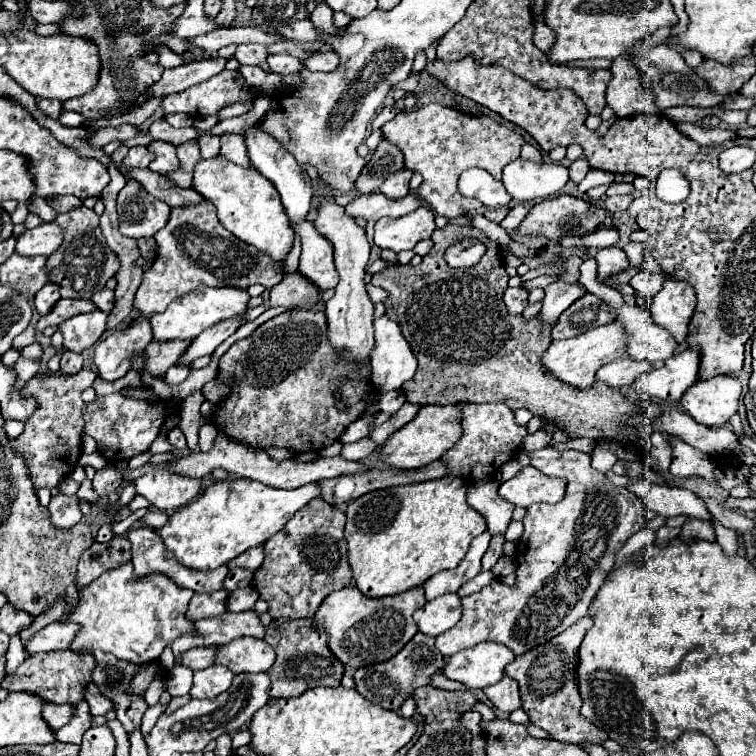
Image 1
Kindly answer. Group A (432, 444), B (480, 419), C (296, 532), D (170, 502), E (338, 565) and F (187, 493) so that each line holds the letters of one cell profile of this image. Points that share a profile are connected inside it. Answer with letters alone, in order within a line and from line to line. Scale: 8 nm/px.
A
B
C E
D F

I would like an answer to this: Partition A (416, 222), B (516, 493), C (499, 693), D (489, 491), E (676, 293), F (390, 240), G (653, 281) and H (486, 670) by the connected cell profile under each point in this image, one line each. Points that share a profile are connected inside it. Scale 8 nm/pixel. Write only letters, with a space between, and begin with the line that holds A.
A F
B
C
D
E
G
H

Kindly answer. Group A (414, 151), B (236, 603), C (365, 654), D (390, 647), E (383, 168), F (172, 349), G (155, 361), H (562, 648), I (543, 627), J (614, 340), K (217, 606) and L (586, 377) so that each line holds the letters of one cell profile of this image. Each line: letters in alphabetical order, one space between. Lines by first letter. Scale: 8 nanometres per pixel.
A
B
C D
E
F G
H
I
J L
K

